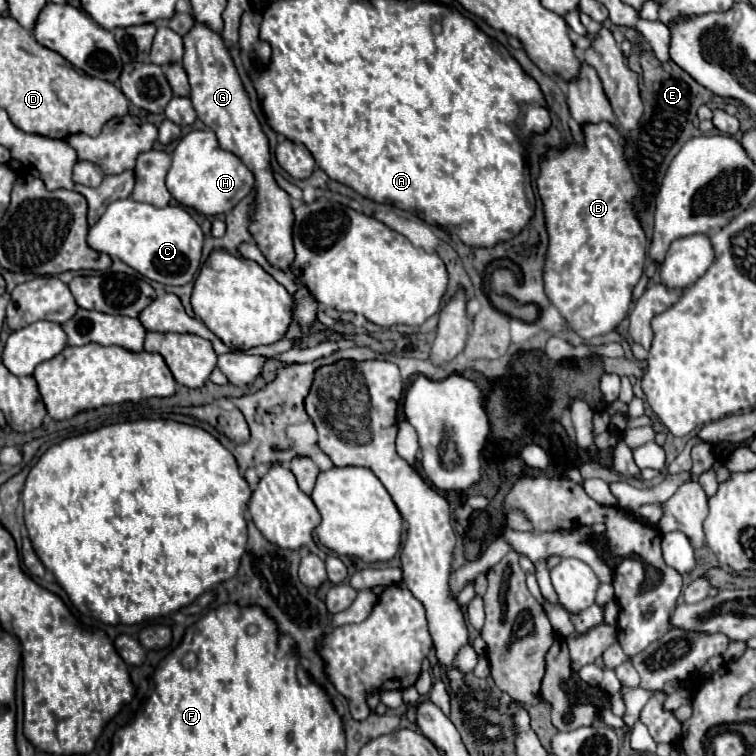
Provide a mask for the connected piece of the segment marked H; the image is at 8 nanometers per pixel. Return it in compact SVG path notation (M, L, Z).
M193 130L177 144L173 152L173 164L167 172L169 194L187 208L195 208L205 216L217 216L233 210L245 196L253 192L255 178L249 168L231 152L225 152L217 144L213 130Z

